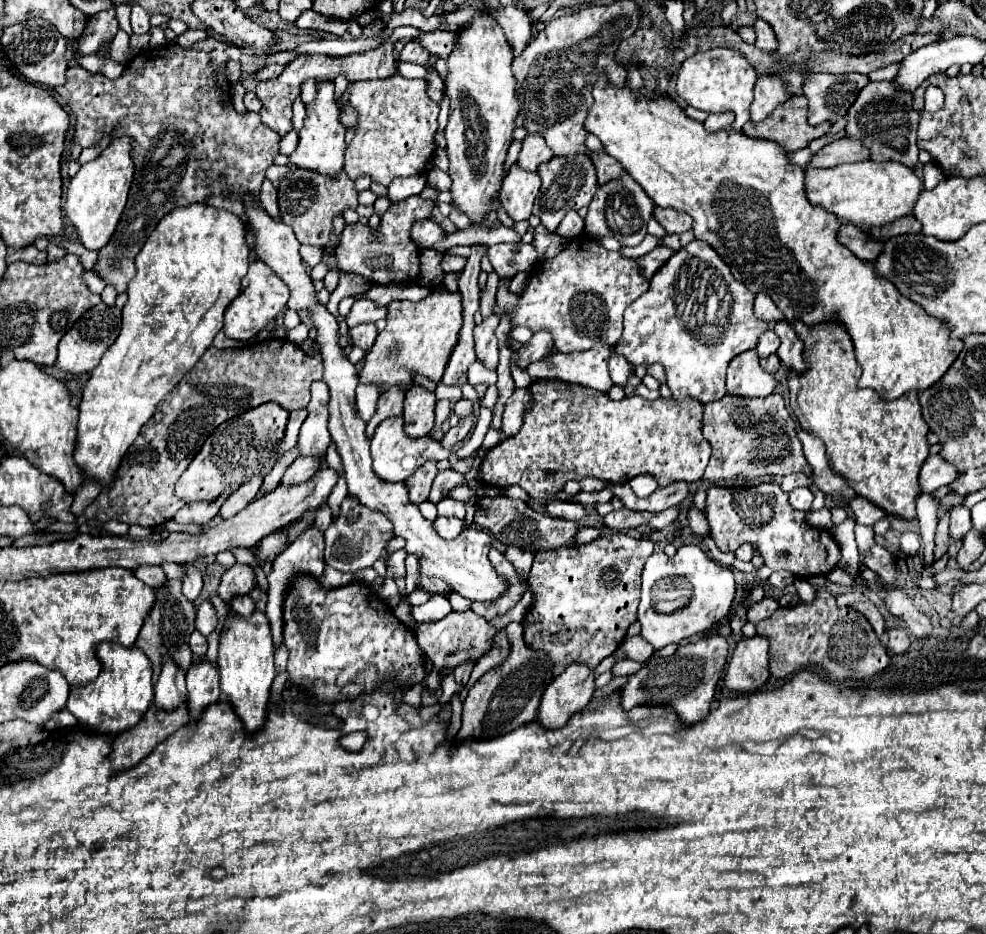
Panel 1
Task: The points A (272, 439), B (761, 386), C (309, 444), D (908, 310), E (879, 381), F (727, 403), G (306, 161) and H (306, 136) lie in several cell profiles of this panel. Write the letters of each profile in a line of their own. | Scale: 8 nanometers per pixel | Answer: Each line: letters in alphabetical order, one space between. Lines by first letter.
A
B
C
D E
F
G H

